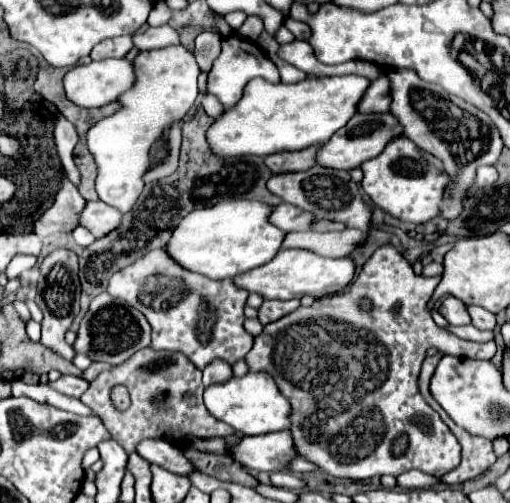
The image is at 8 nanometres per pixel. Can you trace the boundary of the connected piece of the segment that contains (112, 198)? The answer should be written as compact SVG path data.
M182 44L166 46L166 48L158 48L158 50L146 50L134 58L136 82L132 84L132 88L128 92L124 92L124 96L120 96L116 100L120 104L120 108L112 116L98 120L86 134L86 146L98 168L96 192L102 202L118 208L120 212L128 212L128 208L132 208L132 204L138 200L138 196L144 188L144 174L150 172L158 164L156 156L152 156L152 148L164 140L166 130L174 122L184 118L184 114L190 110L190 106L194 104L194 100L198 96L198 74L200 74L200 68L198 68L194 54L190 50L186 50Z

